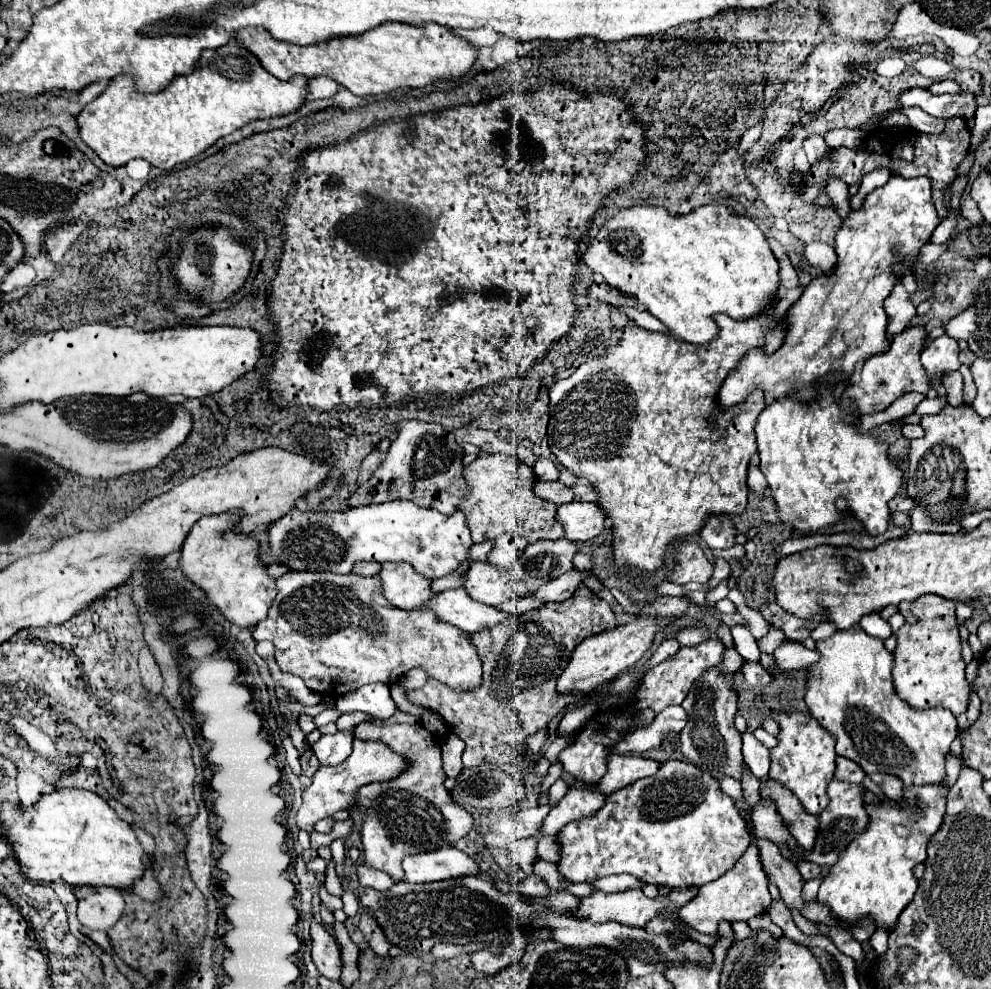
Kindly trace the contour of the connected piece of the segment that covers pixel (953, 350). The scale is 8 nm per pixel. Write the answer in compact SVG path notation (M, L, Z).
M946 334L932 340L930 346L924 348L924 352L920 354L920 360L922 360L922 366L928 374L928 380L930 380L930 386L936 388L938 396L944 396L946 390L940 382L936 382L938 374L946 372L946 370L958 370L960 362L958 362L958 342L948 338Z

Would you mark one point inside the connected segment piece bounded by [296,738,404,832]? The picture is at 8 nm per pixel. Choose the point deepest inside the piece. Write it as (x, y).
(333, 787)

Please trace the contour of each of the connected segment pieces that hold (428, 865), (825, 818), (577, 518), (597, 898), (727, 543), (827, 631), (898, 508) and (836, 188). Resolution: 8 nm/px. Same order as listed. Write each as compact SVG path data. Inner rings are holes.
M456 848L408 854L402 860L402 870L404 882L434 882L456 878L458 874L480 874L476 862Z
M832 780L828 786L828 796L830 796L830 806L820 814L820 828L818 828L818 838L814 844L812 852L806 852L806 860L816 862L820 866L834 866L838 862L840 852L868 828L870 816L864 806L864 786L862 784L848 784L848 782L838 782Z
M594 502L560 504L556 520L562 524L564 534L572 542L586 542L604 530L604 512Z
M628 888L628 890L622 890L622 892L614 892L614 894L596 890L594 894L590 894L590 896L586 896L586 898L580 898L580 904L578 904L578 908L574 908L574 914L576 914L578 918L590 918L592 922L616 920L616 922L620 922L620 924L644 928L644 924L650 922L652 918L656 918L656 914L658 914L660 910L668 910L668 918L674 918L672 910L676 910L676 906L682 906L684 902L690 902L694 896L696 896L696 890L672 890L668 896L658 896L658 898L650 900L650 898L646 898L644 892L638 890L638 888Z
M712 514L706 524L702 526L702 530L698 532L698 536L702 538L702 542L708 546L708 548L714 548L714 550L722 550L722 548L730 548L734 544L734 524L730 520L730 516L724 516L724 514Z
M823 622L812 630L810 636L816 641L826 639L837 631L837 627L830 622Z
M896 496L890 502L892 512L910 512L910 508L912 508L912 502L910 502L908 496Z
M832 180L832 184L828 184L828 196L834 200L834 206L840 208L840 216L848 218L848 186L844 186L844 182L840 180Z

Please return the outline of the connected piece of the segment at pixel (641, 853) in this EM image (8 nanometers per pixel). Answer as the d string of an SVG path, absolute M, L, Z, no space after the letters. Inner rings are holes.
M668 760L660 764L654 776L640 778L638 782L608 794L606 804L596 814L570 822L558 832L558 872L572 884L598 880L610 874L632 874L654 886L700 888L726 874L738 862L740 854L748 850L750 842L752 836L748 834L748 826L744 826L740 814L736 814L734 800L720 790L716 778L690 762Z

